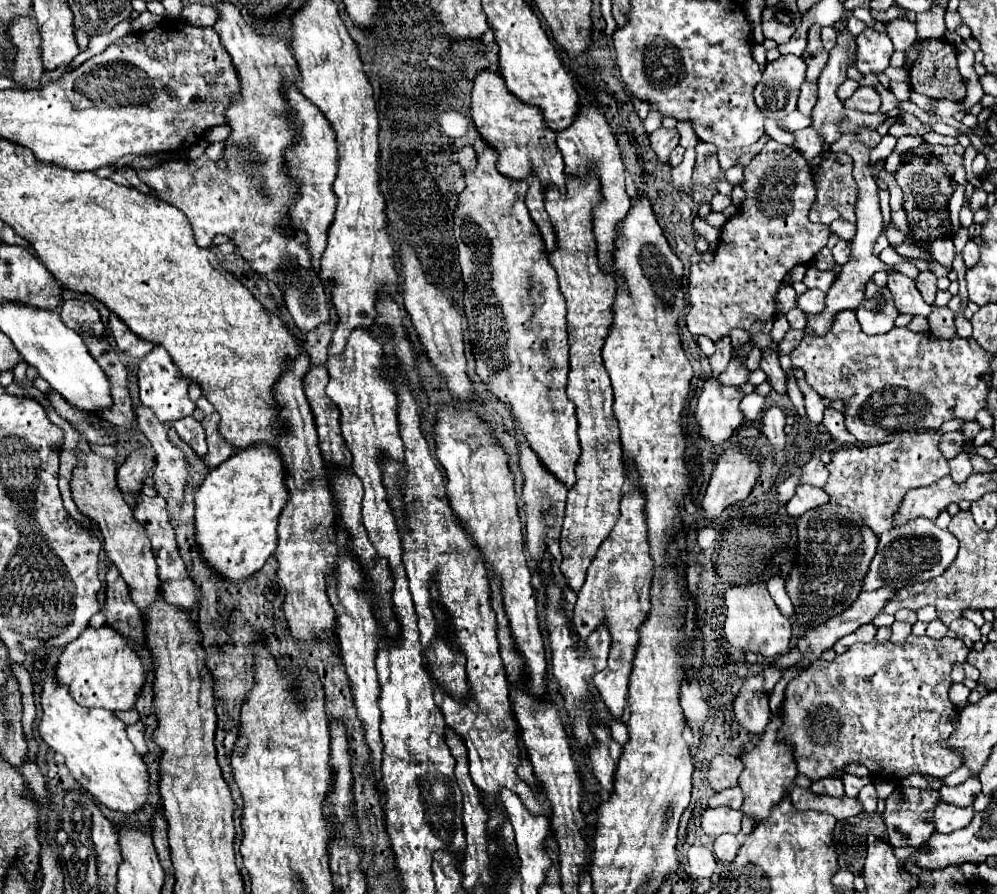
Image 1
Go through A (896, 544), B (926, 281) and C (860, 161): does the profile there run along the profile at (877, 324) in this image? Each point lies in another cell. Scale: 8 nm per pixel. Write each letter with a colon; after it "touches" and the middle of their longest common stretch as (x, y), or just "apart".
A: apart
B: apart
C: touches (862, 299)

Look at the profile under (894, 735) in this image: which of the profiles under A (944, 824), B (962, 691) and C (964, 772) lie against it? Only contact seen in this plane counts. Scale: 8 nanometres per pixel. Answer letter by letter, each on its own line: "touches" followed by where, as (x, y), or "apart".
A: apart
B: touches (948, 697)
C: touches (953, 771)

